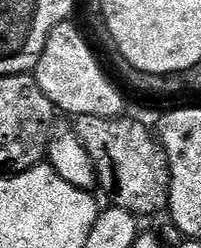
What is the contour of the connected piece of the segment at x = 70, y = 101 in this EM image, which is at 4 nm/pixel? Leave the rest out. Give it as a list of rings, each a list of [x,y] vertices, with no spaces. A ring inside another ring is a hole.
[[[71,21],[63,22],[58,24],[58,28],[54,28],[54,32],[50,32],[50,40],[46,40],[46,48],[34,71],[38,88],[46,92],[46,96],[61,115],[121,117],[125,110],[124,98],[120,95],[119,88],[104,75],[95,52],[88,47],[79,28],[72,25]]]

